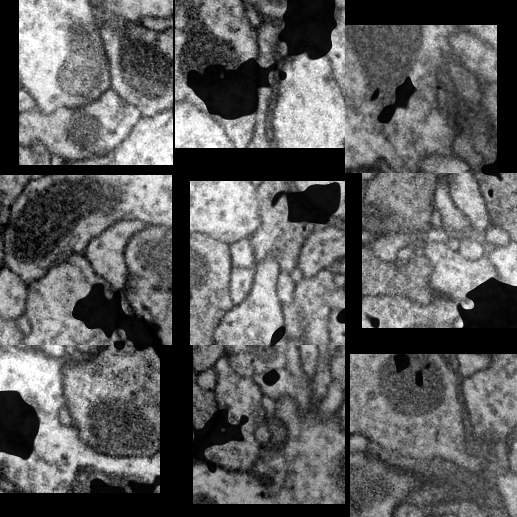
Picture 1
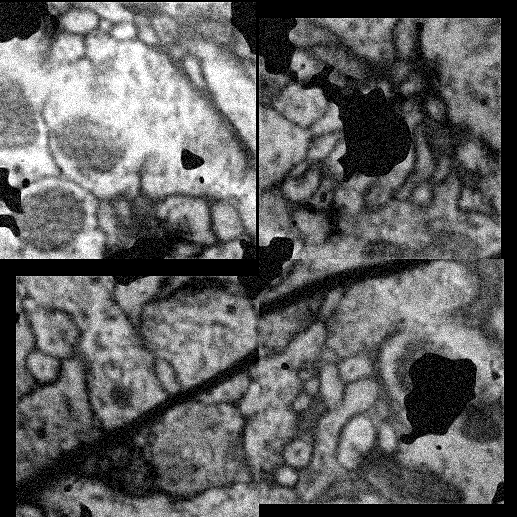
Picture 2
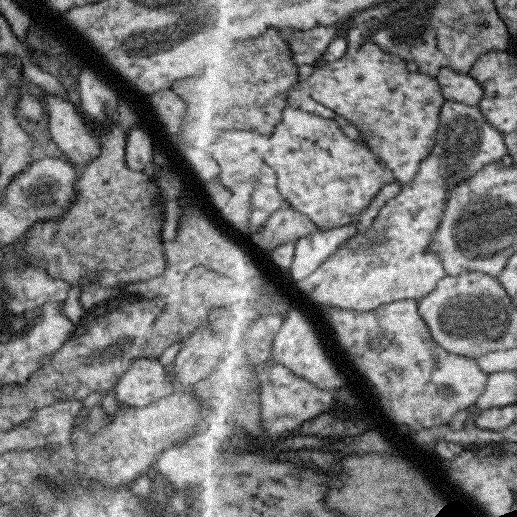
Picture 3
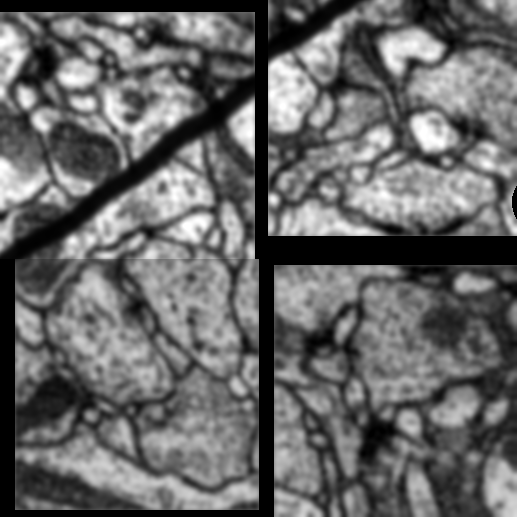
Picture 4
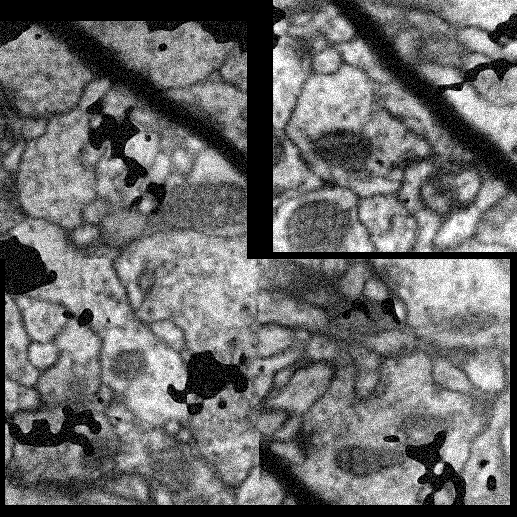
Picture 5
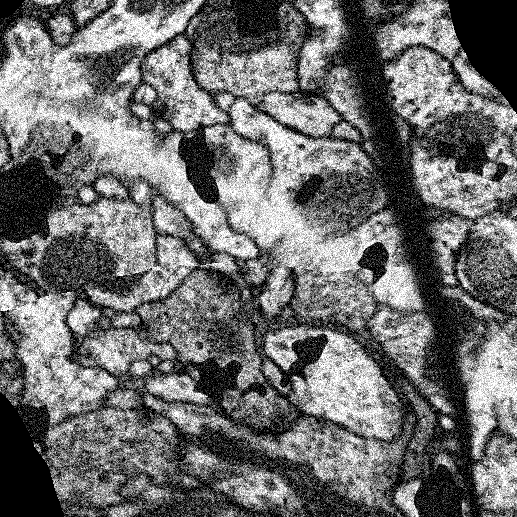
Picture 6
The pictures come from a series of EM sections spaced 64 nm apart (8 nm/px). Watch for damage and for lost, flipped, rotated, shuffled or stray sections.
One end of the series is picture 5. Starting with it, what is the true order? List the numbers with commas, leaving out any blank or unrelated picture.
5, 2, 3, 4, 1, 6

